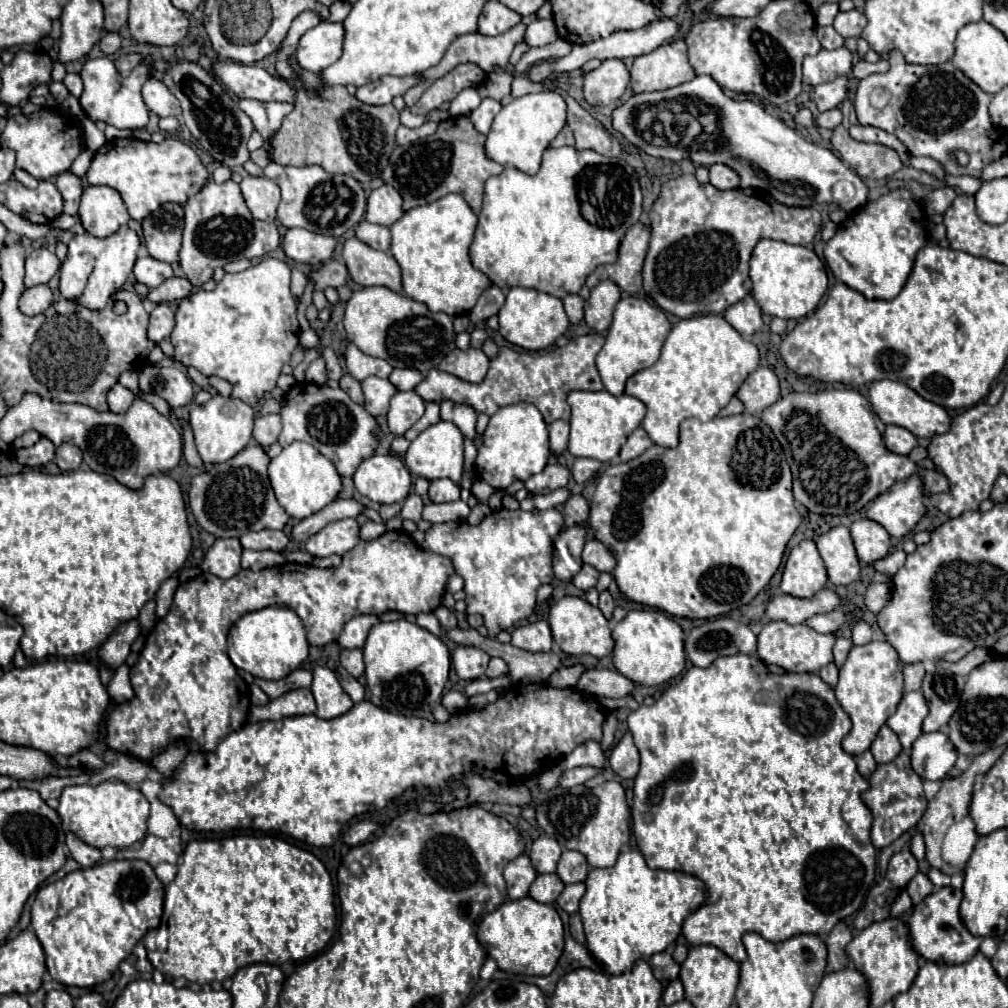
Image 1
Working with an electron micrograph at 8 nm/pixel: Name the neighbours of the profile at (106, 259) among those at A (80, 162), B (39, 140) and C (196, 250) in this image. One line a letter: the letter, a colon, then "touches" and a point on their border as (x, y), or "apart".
A: apart
B: apart
C: apart

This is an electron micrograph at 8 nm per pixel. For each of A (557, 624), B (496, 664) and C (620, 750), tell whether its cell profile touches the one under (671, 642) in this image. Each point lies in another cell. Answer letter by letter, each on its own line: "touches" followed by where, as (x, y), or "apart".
A: touches (612, 639)
B: apart
C: apart

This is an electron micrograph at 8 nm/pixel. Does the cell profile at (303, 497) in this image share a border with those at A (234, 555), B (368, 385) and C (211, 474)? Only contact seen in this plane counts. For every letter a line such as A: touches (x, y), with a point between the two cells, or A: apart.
A: apart
B: apart
C: touches (274, 492)

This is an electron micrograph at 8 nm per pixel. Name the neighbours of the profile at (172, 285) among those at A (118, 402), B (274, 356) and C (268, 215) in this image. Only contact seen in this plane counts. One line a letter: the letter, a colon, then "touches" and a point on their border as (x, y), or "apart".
A: apart
B: touches (185, 297)
C: apart

